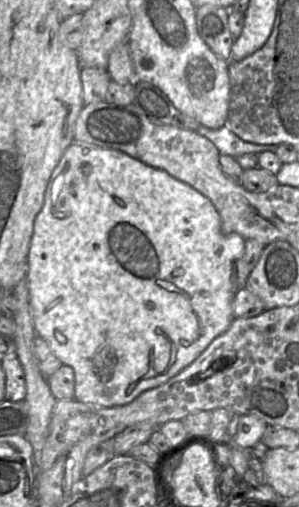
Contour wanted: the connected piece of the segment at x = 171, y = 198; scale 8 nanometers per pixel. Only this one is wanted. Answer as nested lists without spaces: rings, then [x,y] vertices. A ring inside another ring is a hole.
[[[71,143],[50,176],[43,206],[34,221],[27,284],[36,334],[48,343],[64,365],[74,369],[74,399],[101,407],[126,405],[142,392],[164,384],[196,360],[216,337],[228,330],[234,319],[232,302],[237,292],[234,268],[244,248],[245,239],[238,233],[223,233],[220,215],[212,202],[190,185],[121,151]]]

